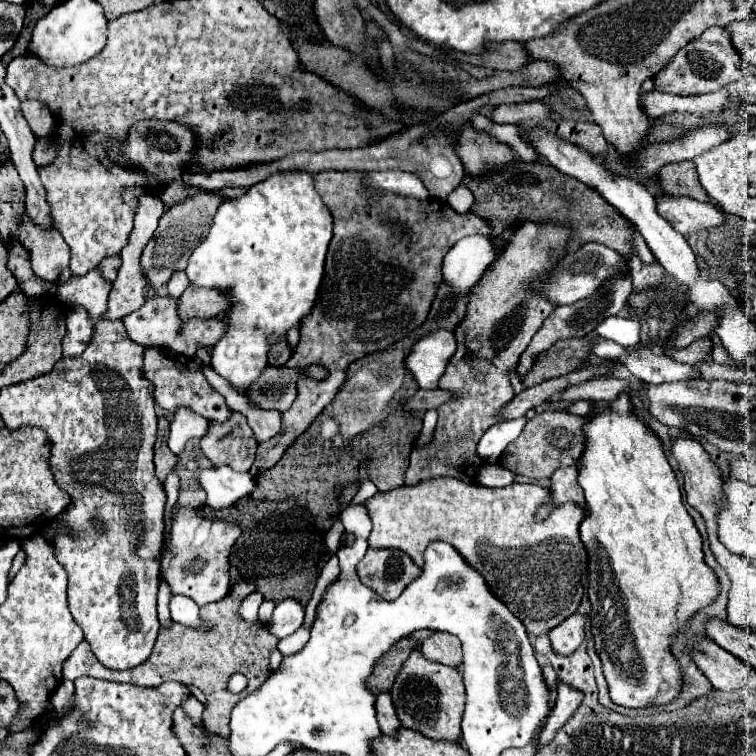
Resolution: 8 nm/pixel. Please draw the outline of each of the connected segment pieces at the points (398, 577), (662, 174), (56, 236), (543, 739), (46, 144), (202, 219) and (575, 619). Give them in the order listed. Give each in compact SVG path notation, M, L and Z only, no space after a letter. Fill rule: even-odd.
M369 548L357 564L361 582L385 600L395 600L419 572L421 568L405 552L393 548Z
M685 160L685 162L663 166L657 172L657 176L659 176L657 184L659 184L659 188L663 188L665 194L687 196L687 198L693 198L699 202L711 202L711 198L707 196L707 192L703 190L703 186L699 182L695 162Z
M27 214L23 216L21 228L23 234L19 236L19 240L29 250L35 274L53 284L67 282L67 278L71 278L69 246L65 244L61 234L55 230L39 230L39 226L35 226Z
M557 680L557 700L555 700L555 708L553 708L553 714L551 718L545 722L545 728L541 730L539 734L539 742L537 742L537 750L541 750L547 742L551 742L551 738L555 738L557 730L567 722L567 718L579 708L579 704L583 702L583 692L569 686L569 684L563 684L561 680Z
M53 136L47 138L37 138L35 148L33 148L33 162L39 166L47 166L47 162L55 160L55 142L51 142Z
M199 192L199 194L189 196L187 200L165 210L165 214L159 218L159 226L157 226L153 238L149 240L149 244L143 250L143 258L141 258L143 274L153 288L159 288L161 284L169 282L169 278L175 270L187 268L187 260L189 260L191 252L207 236L207 230L211 228L213 216L225 200L227 198L221 196L219 192Z
M577 612L549 632L551 646L557 654L567 656L581 646L581 642L585 640L585 620L587 618Z

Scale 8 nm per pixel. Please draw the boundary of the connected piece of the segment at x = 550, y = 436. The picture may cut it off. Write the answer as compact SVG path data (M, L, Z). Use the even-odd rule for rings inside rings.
M559 410L537 414L533 420L525 424L521 436L507 446L507 450L499 458L499 464L519 476L527 476L533 480L549 478L557 468L563 466L573 466L573 464L577 466L577 460L585 450L585 438L583 438L585 418L587 416L575 416Z

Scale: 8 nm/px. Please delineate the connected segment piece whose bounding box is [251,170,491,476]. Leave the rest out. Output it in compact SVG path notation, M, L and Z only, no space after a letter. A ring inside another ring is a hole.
M329 170L329 172L319 172L313 176L317 192L321 194L323 202L329 206L333 214L335 228L333 228L333 238L331 238L327 258L325 258L325 276L319 288L319 298L311 314L307 314L307 318L303 318L301 322L301 340L291 360L287 362L287 366L303 368L307 364L321 364L329 370L329 378L327 380L299 378L299 396L293 402L293 406L282 413L281 431L271 440L261 442L257 448L257 456L251 466L253 476L275 466L279 458L285 454L287 446L291 446L291 442L295 442L295 438L299 438L313 420L321 414L321 410L335 398L341 384L345 382L345 374L351 362L391 346L393 342L401 340L403 336L413 332L417 326L421 326L421 322L429 314L437 286L443 280L441 266L449 248L467 234L491 236L491 226L487 226L487 222L483 224L483 220L475 216L473 212L457 214L445 200L441 200L441 206L439 206L437 198L417 200L417 198L397 196L393 192L371 194L363 186L365 176L367 176L365 172L353 172L353 170L347 170L347 172ZM391 222L397 222L399 226L407 226L407 232L393 234Z

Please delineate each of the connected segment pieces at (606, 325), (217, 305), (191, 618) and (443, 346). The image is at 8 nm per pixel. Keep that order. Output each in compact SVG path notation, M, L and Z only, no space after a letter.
M609 316L595 328L595 334L613 340L621 346L637 346L641 342L639 332L641 332L639 320L623 316Z
M189 286L179 298L179 314L189 318L213 318L223 316L231 308L231 296L215 288Z
M175 596L175 598L171 598L169 606L171 606L171 618L173 618L173 622L179 622L181 626L187 626L187 628L193 628L193 630L209 632L211 624L201 620L199 606L191 598Z
M435 330L413 346L411 354L407 356L407 368L415 374L419 388L423 390L437 388L437 382L443 376L445 366L453 352L455 340L453 332L449 330Z

